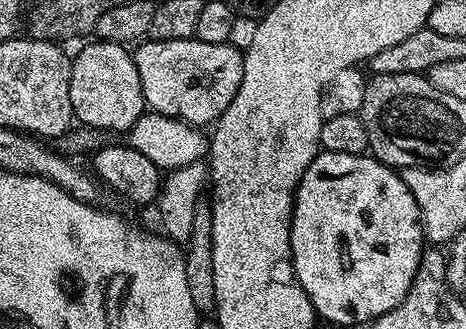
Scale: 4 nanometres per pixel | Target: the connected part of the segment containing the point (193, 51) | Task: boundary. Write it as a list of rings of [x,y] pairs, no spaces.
[[[145,39],[132,50],[132,55],[135,67],[139,71],[139,83],[143,83],[146,106],[152,112],[162,113],[165,117],[180,117],[187,124],[198,127],[212,126],[217,118],[223,115],[223,111],[227,111],[243,79],[245,53],[230,43],[203,43],[196,39]]]

